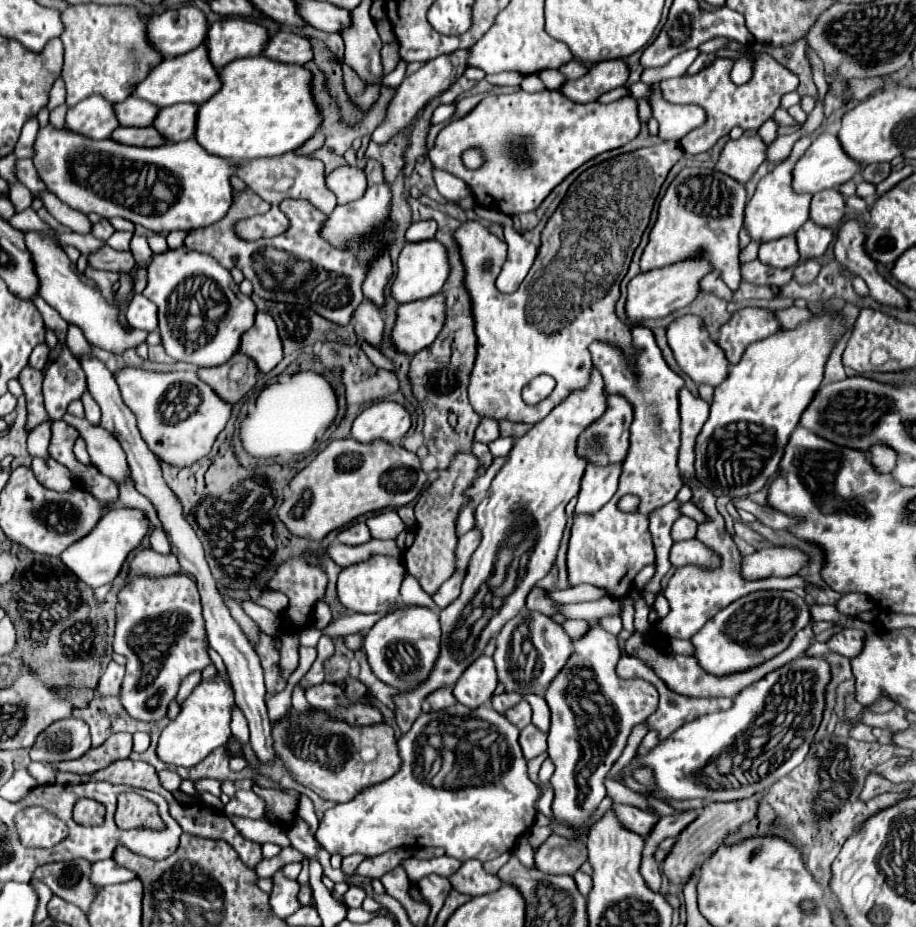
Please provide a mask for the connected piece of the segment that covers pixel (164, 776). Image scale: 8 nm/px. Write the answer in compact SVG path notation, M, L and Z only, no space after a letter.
M158 771L158 777L162 787L168 791L176 791L180 787L180 775L174 771Z

